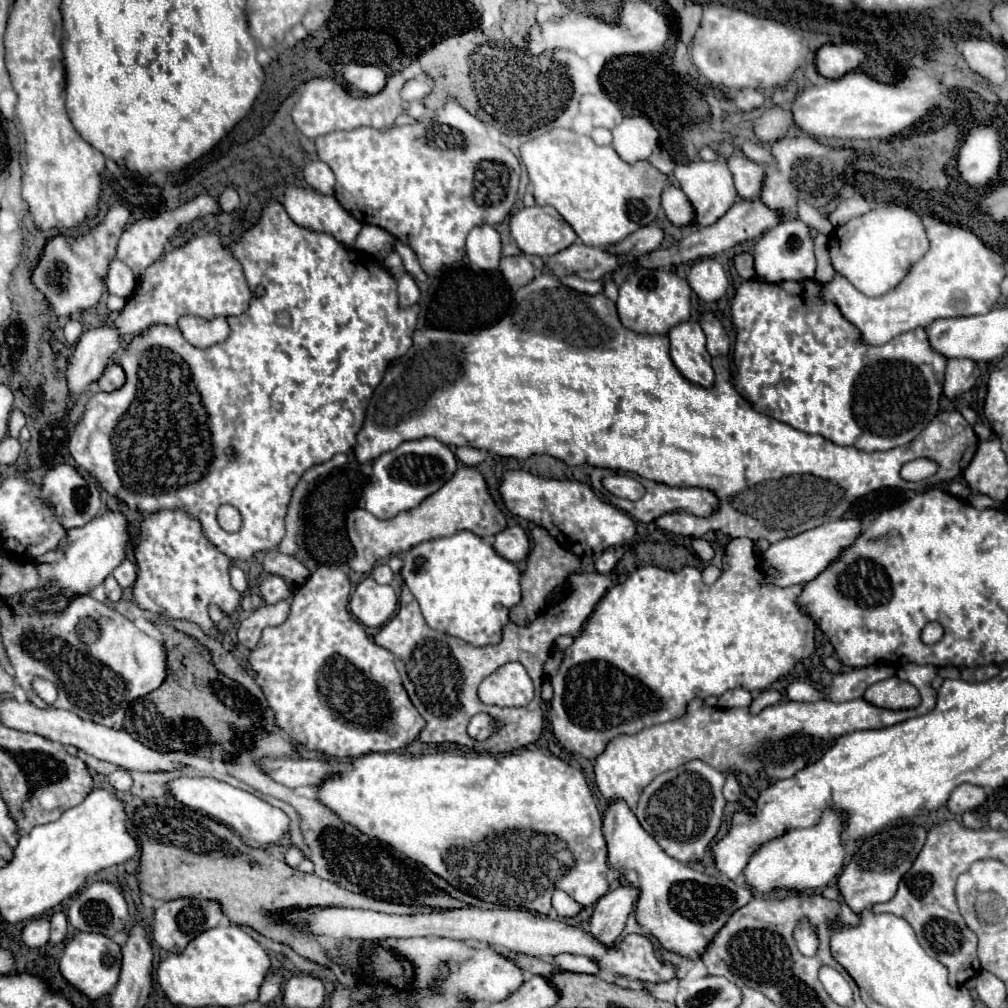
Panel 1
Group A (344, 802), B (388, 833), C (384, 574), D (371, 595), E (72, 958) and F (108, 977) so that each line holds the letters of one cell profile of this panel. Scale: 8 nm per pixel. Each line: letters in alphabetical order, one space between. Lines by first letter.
A B
C
D
E F

